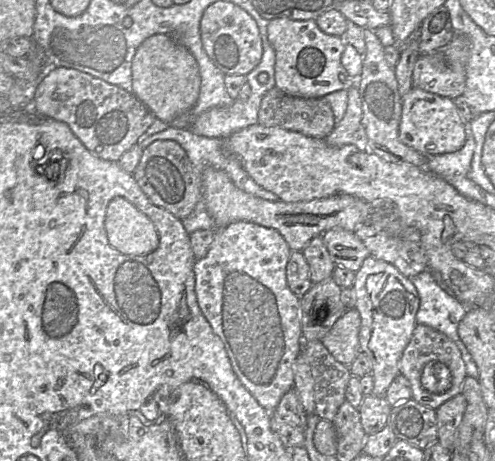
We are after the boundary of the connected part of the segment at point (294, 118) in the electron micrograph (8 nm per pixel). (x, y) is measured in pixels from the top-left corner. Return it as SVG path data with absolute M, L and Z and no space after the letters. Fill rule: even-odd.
M276 86L263 96L258 112L258 124L280 127L312 138L324 139L334 128L332 109L324 98L304 98L284 93Z

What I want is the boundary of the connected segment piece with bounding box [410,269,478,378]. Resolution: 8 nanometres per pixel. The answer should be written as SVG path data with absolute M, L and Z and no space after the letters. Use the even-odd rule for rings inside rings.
M428 269L410 280L420 299L416 324L429 326L455 342L461 352L466 375L477 378L478 368L458 335L459 322L464 317L468 306L445 291Z

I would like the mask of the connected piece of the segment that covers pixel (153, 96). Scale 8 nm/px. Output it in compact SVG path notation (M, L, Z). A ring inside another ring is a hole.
M155 34L137 48L132 60L132 87L134 95L154 116L170 123L197 102L200 91L200 72L191 52L171 36Z

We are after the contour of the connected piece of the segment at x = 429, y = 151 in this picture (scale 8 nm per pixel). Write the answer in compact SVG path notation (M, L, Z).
M412 87L401 97L401 105L399 140L426 157L458 151L470 135L468 123L462 120L450 98Z

